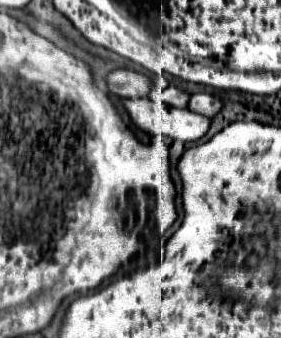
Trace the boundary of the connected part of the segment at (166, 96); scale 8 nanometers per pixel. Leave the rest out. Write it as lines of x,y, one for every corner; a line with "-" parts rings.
169,86
163,92
153,90
151,92
151,98
153,100
161,100
163,98
165,104
171,104
175,108
187,108
187,104
189,104
189,94
183,92
183,90
179,90
179,88
175,88
175,86

